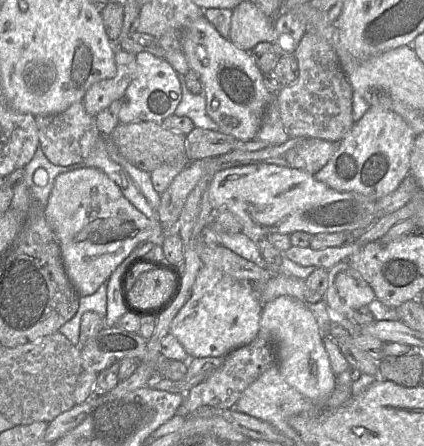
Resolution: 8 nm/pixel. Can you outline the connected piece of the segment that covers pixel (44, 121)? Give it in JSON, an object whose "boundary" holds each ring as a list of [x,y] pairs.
{"boundary":[[[83,101],[73,103],[65,111],[35,116],[39,147],[47,159],[57,166],[68,166],[86,159],[100,137],[95,117],[87,113]]]}

